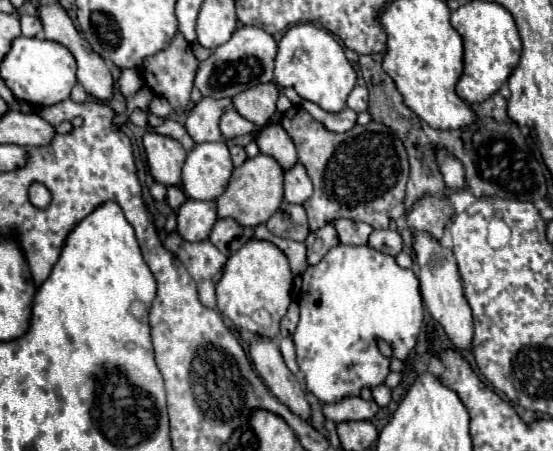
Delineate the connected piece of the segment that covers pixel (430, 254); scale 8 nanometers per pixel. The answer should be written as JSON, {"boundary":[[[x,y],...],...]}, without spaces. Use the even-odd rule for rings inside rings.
{"boundary":[[[414,231],[412,233],[412,247],[416,253],[416,267],[418,267],[418,279],[420,279],[420,293],[426,309],[430,311],[432,319],[444,327],[448,333],[452,345],[456,349],[470,349],[472,343],[472,311],[468,301],[464,299],[462,281],[458,275],[458,265],[450,249],[442,247],[438,239],[434,239],[426,231]]]}

